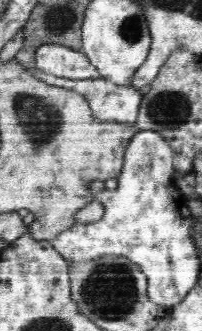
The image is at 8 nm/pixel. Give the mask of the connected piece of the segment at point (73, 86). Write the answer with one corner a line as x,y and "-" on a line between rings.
33,69
38,79
45,80
48,84
54,84
55,87
64,87
83,95
89,102
92,117
103,122
115,122
118,125
135,126
138,118
140,100
143,94
138,89
131,86
120,86
111,80
103,77
97,79
67,79
65,77
57,77
44,71

